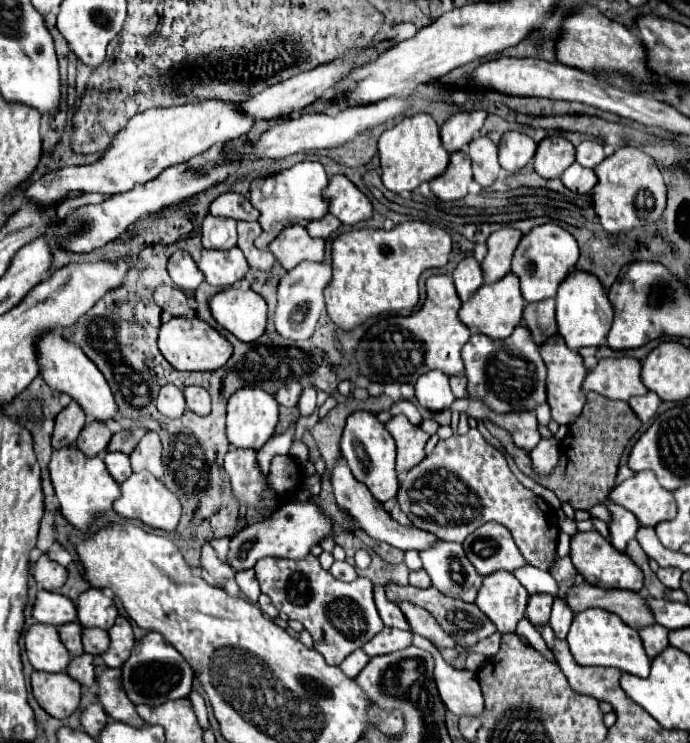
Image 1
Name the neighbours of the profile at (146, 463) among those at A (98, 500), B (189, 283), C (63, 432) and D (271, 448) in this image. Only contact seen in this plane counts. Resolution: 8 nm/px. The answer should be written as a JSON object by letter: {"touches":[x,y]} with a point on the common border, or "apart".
{"A":"apart","B":"apart","C":"apart","D":"apart"}

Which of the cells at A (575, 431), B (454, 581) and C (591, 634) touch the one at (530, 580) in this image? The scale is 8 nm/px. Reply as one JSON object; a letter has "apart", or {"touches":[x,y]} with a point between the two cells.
{"A":"apart","B":"apart","C":"apart"}

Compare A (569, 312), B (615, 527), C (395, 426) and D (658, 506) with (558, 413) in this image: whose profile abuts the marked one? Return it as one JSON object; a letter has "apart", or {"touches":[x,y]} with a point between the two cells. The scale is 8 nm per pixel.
{"A":{"touches":[566,343]},"B":"apart","C":"apart","D":"apart"}

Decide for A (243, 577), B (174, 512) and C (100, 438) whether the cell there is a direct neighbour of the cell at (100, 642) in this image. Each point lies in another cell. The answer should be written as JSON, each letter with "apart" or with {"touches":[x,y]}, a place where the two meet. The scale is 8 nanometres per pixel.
{"A":"apart","B":"apart","C":"apart"}

